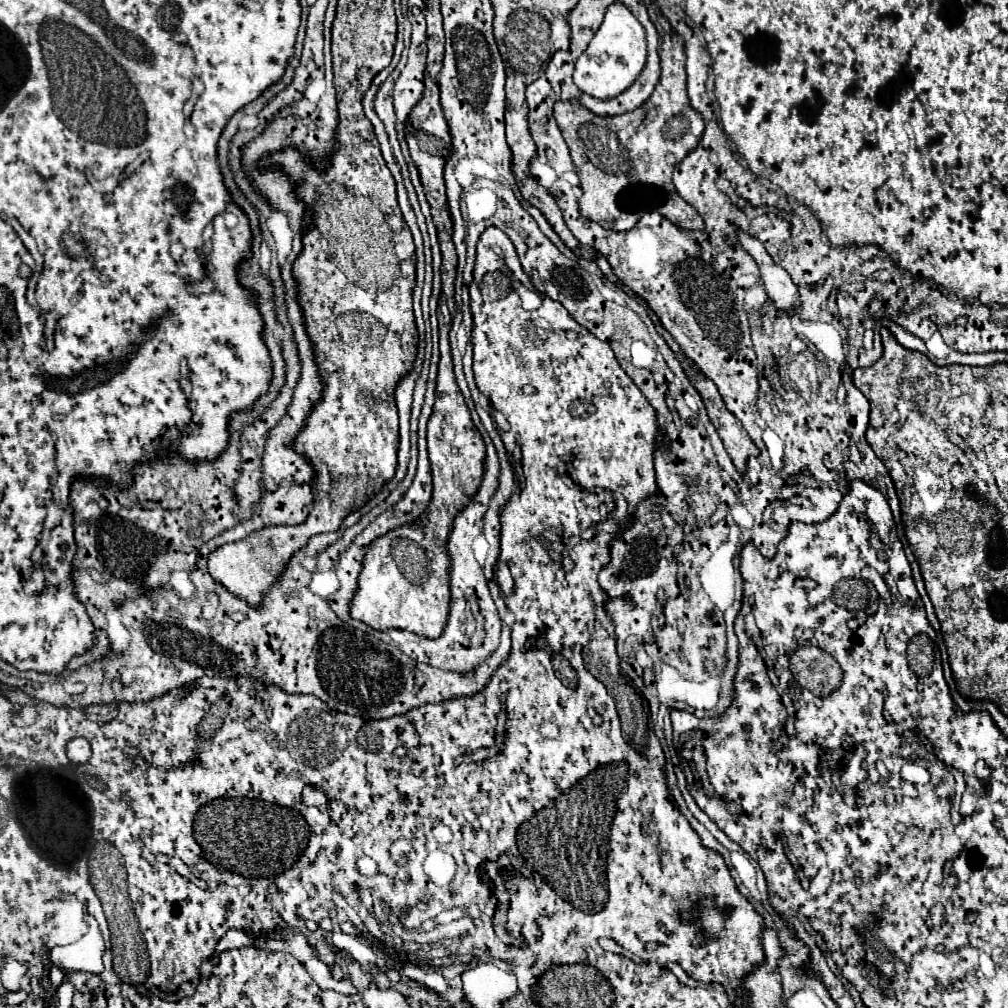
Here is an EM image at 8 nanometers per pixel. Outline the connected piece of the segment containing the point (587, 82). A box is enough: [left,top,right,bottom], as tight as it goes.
[574,3,646,99]

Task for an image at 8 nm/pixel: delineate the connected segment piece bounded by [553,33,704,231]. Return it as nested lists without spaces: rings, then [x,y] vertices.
[[[670,33],[670,35],[658,35],[658,39],[660,39],[660,67],[662,67],[660,81],[654,93],[638,109],[614,117],[598,117],[588,109],[584,109],[578,101],[558,101],[553,108],[554,119],[566,139],[572,161],[576,165],[576,173],[580,177],[580,187],[584,193],[580,199],[580,213],[610,231],[632,229],[646,211],[658,211],[662,217],[672,219],[676,227],[684,227],[684,231],[704,231],[702,217],[676,193],[676,187],[672,183],[674,167],[688,155],[690,149],[698,145],[704,131],[704,121],[688,103],[686,69],[684,69],[686,55],[682,37]]]

